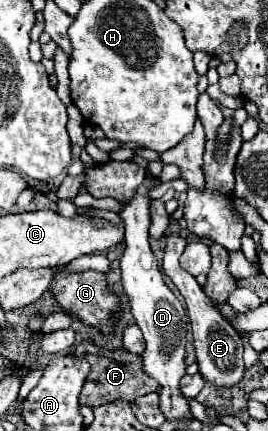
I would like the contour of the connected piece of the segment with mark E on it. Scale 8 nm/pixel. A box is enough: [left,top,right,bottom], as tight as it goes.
[162,233,244,389]

